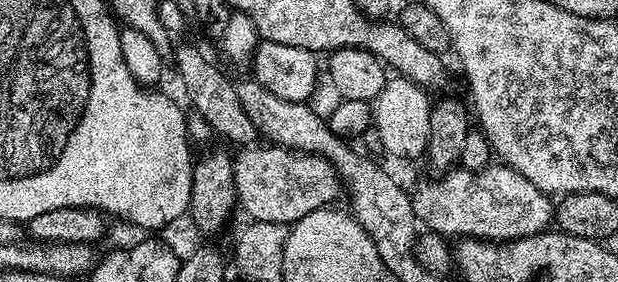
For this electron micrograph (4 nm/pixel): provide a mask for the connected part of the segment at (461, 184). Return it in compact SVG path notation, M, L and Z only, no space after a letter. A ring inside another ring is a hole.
M489 164L476 173L453 168L441 178L441 182L424 182L411 191L416 217L429 231L452 240L482 238L499 244L543 234L553 225L553 199L506 165Z

